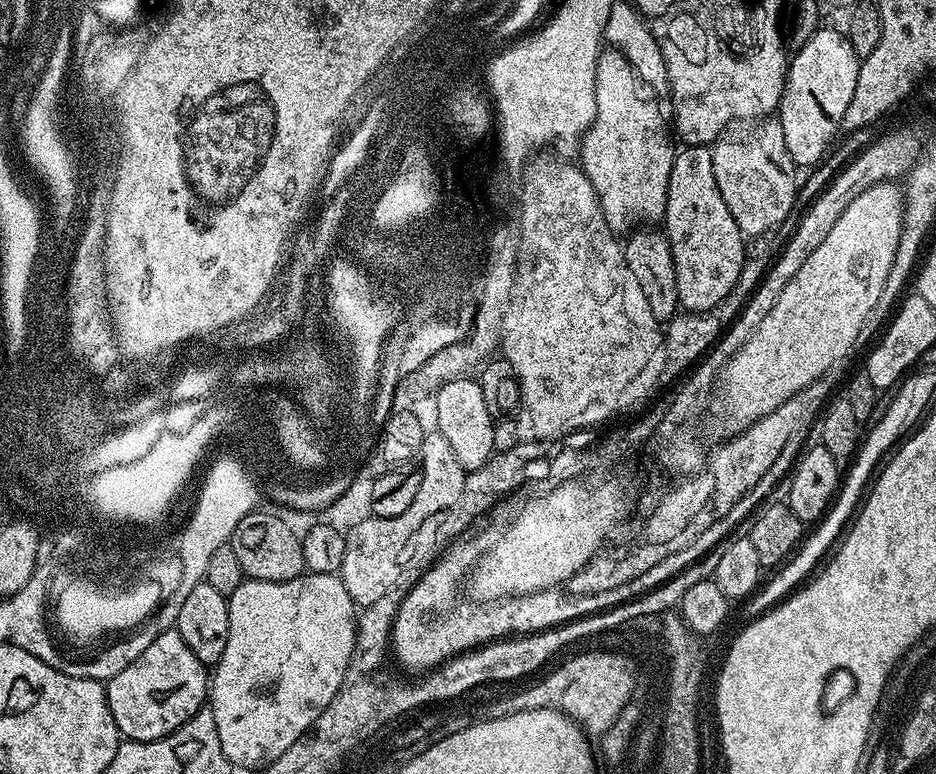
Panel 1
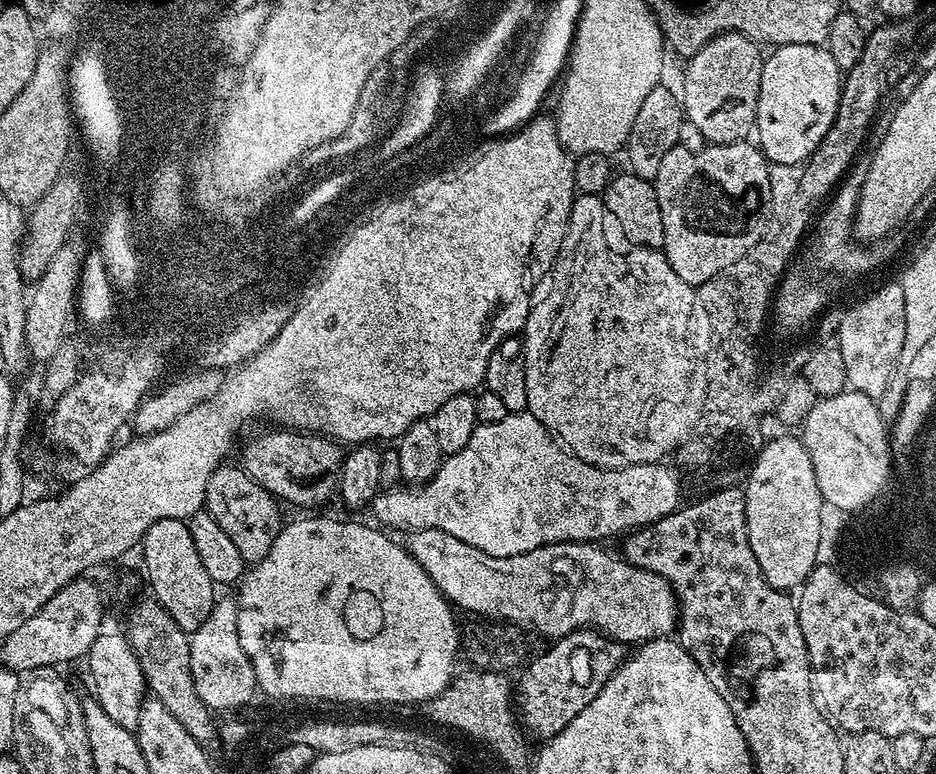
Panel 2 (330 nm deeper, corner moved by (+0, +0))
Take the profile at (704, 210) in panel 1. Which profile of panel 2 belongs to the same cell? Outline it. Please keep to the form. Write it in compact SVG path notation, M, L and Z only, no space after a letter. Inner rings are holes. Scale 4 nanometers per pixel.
M709 143L696 152L677 146L658 166L654 183L662 214L662 251L682 282L705 284L726 266L734 266L750 246L765 239L770 162L755 143L750 143Z

